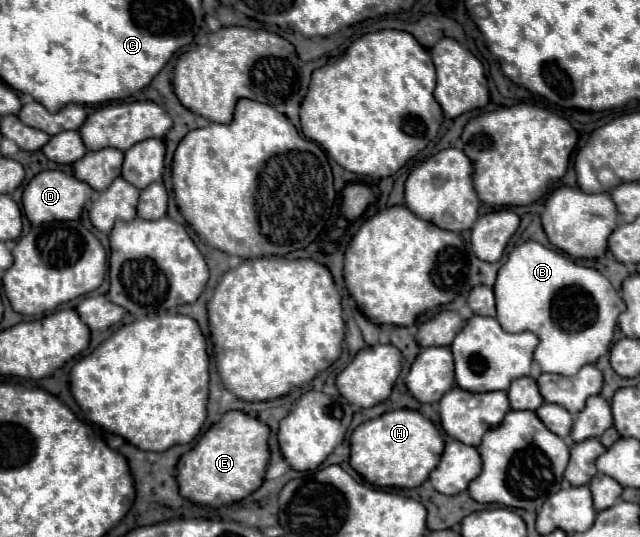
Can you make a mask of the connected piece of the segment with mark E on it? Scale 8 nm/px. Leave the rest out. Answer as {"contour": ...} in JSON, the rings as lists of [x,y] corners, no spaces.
{"contour":[[[243,411],[225,413],[221,421],[209,427],[209,431],[199,439],[199,443],[179,459],[179,493],[193,503],[209,507],[221,507],[245,499],[263,483],[265,467],[269,463],[267,437],[269,427],[259,419]]]}

